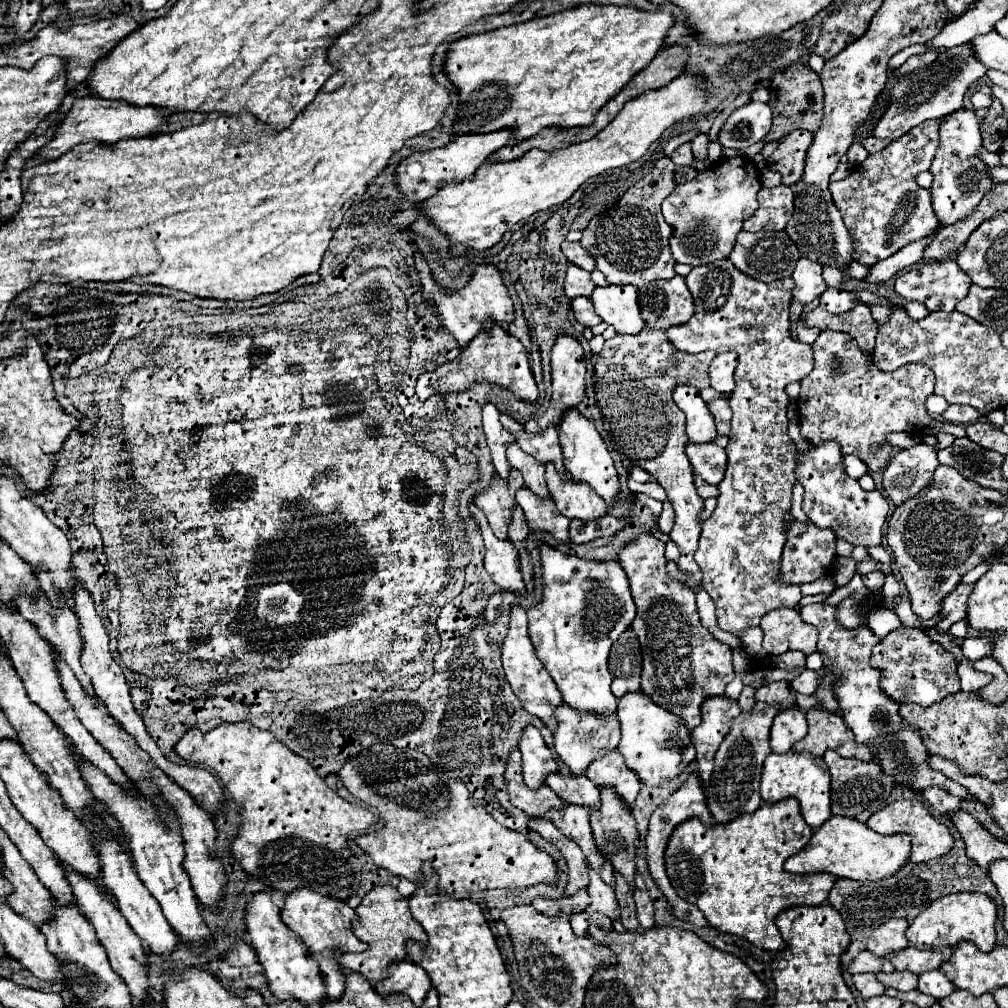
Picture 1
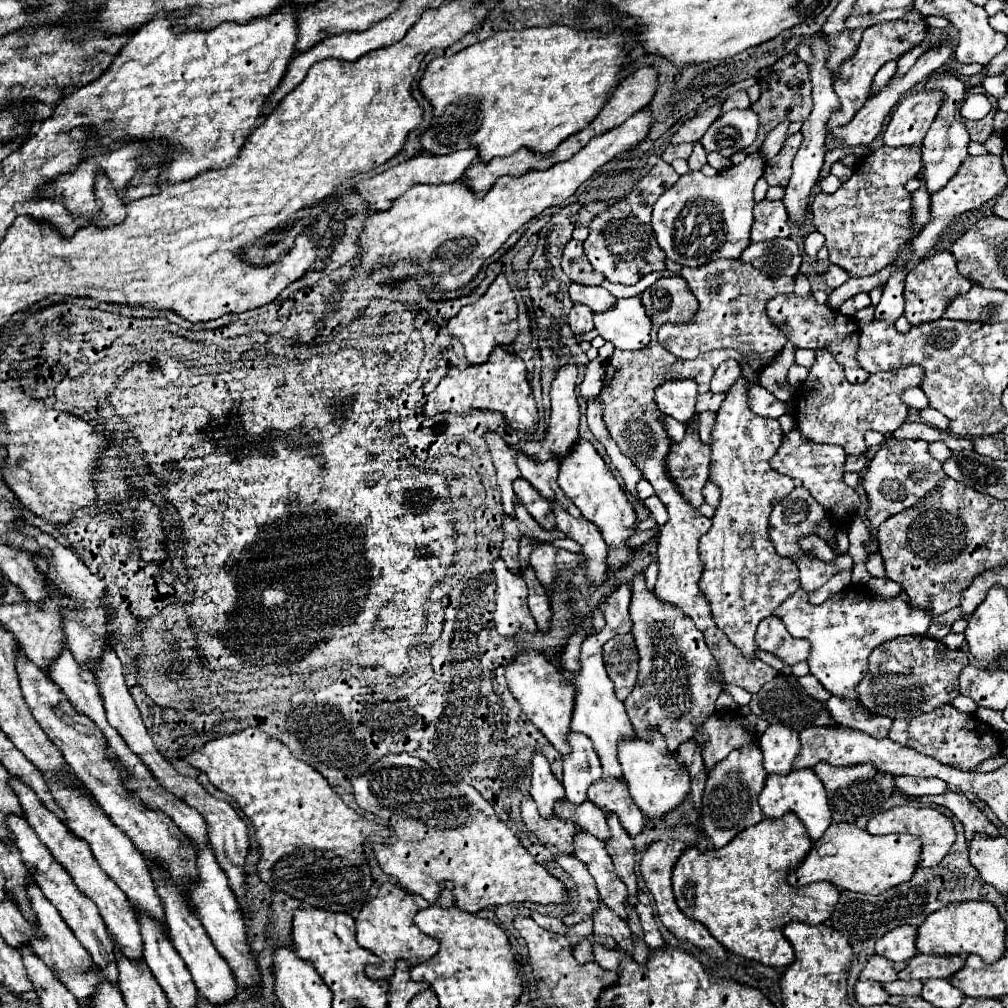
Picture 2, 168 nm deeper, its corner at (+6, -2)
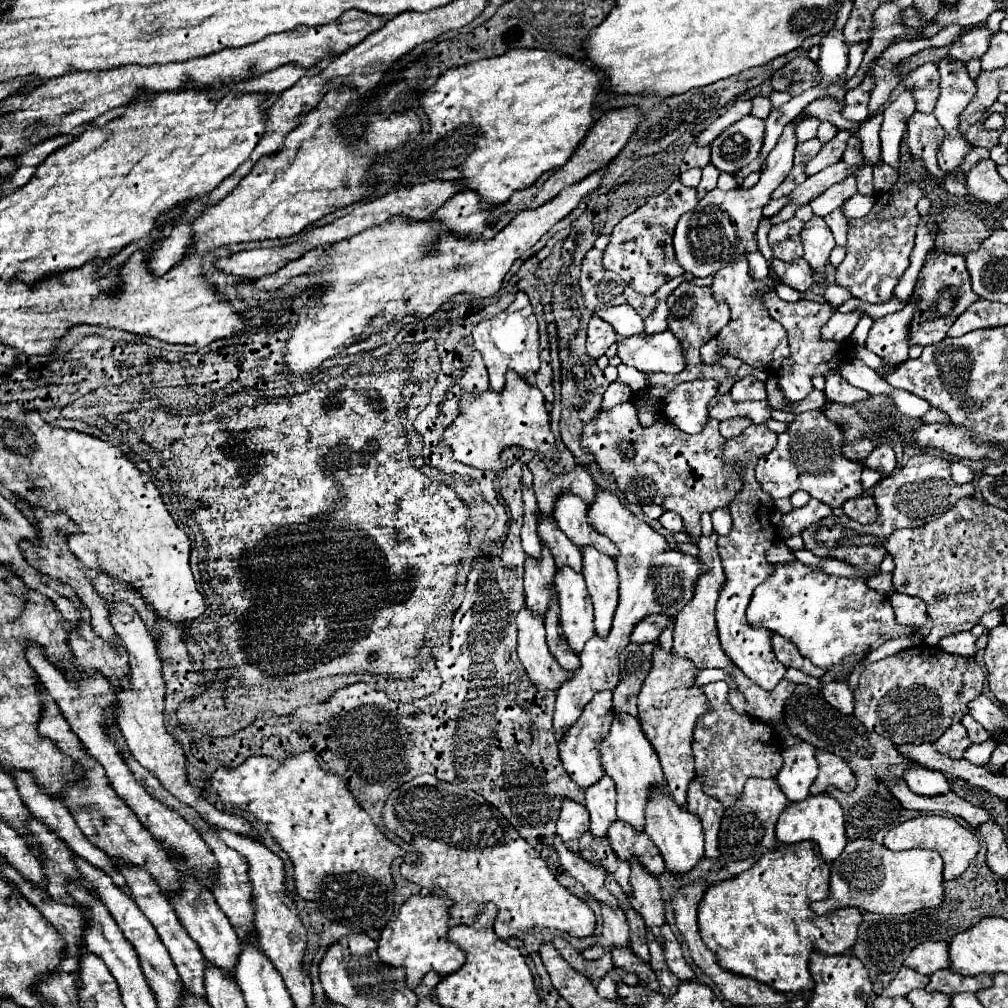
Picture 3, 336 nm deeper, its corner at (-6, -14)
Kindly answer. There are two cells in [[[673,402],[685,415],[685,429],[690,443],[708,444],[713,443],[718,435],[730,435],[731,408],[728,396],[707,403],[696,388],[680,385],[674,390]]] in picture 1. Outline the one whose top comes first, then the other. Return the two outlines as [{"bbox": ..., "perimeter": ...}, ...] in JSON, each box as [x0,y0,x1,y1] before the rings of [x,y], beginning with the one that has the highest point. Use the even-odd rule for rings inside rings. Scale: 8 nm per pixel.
[{"bbox":[673,385,718,443],"perimeter":[[[680,385],[674,390],[673,402],[685,415],[685,429],[690,443],[713,443],[718,437],[716,423],[699,391],[691,386]]]},{"bbox":[707,396,731,436],"perimeter":[[[723,396],[715,400],[711,400],[707,403],[708,409],[712,417],[714,417],[714,422],[716,423],[716,429],[718,435],[728,436],[731,430],[731,408],[729,405],[728,396]]]}]

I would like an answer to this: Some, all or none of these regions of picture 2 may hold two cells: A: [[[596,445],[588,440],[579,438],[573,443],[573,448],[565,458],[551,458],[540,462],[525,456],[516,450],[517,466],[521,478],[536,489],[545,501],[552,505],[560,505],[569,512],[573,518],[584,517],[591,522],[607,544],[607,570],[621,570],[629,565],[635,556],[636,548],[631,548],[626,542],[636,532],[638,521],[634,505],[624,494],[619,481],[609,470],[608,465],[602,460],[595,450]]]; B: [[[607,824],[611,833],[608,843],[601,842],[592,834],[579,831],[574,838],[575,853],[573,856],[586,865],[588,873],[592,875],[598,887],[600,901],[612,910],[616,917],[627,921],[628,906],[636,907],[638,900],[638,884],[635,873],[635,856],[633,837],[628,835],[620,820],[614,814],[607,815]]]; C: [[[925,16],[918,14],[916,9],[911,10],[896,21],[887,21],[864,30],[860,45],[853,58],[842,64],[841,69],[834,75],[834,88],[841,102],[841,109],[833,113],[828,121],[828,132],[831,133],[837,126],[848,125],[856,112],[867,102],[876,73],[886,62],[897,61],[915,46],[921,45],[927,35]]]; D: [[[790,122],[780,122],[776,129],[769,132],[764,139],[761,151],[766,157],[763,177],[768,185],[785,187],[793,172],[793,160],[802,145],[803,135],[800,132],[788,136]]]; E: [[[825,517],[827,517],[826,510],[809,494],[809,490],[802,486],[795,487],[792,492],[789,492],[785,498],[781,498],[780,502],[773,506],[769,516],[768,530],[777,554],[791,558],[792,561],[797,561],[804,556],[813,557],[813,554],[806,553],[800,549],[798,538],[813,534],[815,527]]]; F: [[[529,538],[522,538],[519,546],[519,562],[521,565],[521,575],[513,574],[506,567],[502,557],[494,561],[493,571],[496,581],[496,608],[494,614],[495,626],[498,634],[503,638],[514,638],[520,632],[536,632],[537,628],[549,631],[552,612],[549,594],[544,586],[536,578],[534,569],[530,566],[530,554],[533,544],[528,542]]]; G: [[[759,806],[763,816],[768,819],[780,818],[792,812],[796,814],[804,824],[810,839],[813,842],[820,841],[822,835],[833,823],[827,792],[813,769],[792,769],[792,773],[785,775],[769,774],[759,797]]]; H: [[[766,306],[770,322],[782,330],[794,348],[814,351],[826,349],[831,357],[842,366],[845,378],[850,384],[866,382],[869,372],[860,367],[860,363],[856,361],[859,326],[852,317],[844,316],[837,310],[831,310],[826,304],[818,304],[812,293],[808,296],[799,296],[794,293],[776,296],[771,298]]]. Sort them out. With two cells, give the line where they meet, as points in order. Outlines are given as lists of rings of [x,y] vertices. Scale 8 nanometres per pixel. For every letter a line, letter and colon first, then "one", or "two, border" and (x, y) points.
A: two, border (559, 459), (557, 484), (579, 509), (582, 516)
B: two, border (605, 843), (615, 874), (626, 886), (625, 904), (627, 906)
C: one
D: two, border (787, 135), (779, 150), (767, 159)
E: one
F: two, border (521, 574), (528, 591), (526, 603), (537, 627)
G: one
H: one

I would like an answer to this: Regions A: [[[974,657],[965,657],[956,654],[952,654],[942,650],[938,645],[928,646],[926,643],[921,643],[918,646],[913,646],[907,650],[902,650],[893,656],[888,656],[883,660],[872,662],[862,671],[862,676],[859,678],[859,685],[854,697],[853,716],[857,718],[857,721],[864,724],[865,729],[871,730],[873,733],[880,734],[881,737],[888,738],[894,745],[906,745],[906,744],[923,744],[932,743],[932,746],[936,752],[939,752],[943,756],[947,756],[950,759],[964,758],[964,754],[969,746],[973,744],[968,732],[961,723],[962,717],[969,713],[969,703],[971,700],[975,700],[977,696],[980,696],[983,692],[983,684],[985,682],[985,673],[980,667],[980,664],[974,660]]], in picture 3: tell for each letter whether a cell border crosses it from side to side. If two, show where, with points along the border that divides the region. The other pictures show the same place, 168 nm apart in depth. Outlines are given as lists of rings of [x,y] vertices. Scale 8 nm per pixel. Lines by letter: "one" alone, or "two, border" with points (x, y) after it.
A: two, border (960, 722), (952, 723), (932, 743)

